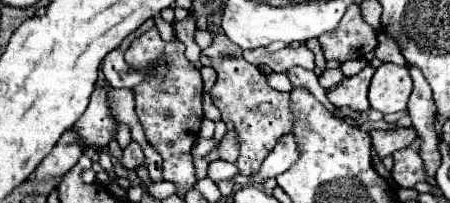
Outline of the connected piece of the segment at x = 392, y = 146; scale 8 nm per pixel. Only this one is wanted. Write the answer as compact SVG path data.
M392 127L390 131L372 129L372 131L368 131L368 135L370 135L370 139L372 139L372 149L376 151L376 155L378 155L380 159L392 155L392 153L398 151L398 149L408 147L408 145L418 137L412 127L410 127L410 129Z

